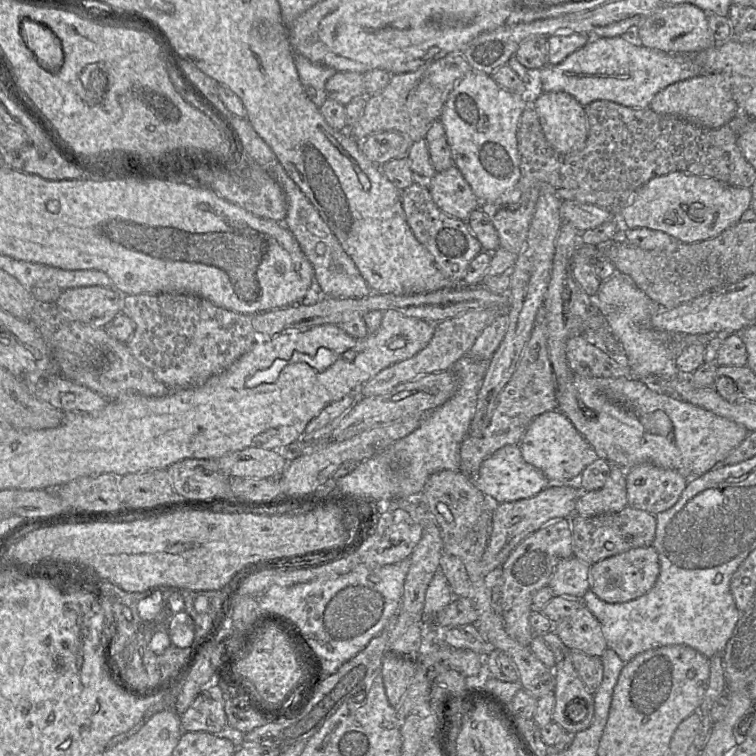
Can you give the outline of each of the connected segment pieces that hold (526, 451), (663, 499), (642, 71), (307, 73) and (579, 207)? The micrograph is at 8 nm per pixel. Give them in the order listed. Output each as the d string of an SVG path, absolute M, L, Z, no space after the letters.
M557 409L534 418L521 438L519 446L523 459L539 469L550 484L576 483L582 471L595 460L592 447Z
M638 464L626 471L627 506L655 516L676 504L687 481L674 470Z
M632 26L623 35L589 37L586 45L562 62L540 69L541 90L566 92L584 107L598 100L609 100L631 108L647 108L653 97L667 86L706 74L693 56L644 47L638 26Z
M295 53L294 63L305 93L320 108L327 100L325 84L337 71Z
M562 200L562 204L560 207L560 216L562 219L562 224L570 223L576 228L576 230L580 233L580 242L581 242L581 234L586 229L595 228L607 221L610 221L616 215L604 208L595 206L590 203L579 203L576 201Z

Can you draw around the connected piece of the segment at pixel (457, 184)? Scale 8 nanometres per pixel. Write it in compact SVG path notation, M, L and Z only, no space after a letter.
M455 165L437 172L428 189L433 201L444 213L464 221L483 203Z

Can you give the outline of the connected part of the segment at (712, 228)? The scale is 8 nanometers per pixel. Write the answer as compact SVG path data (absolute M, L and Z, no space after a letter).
M681 171L657 176L638 189L630 202L621 210L619 218L628 229L650 228L663 231L683 243L707 241L721 235L740 222L742 214L751 206L750 188L736 187L714 178Z

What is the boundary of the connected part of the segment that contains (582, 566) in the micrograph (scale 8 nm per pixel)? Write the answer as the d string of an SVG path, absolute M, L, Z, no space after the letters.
M575 557L561 561L548 584L554 596L582 599L590 588L590 566Z

